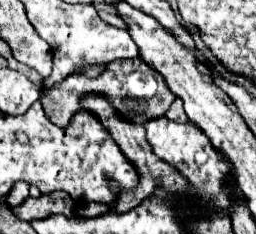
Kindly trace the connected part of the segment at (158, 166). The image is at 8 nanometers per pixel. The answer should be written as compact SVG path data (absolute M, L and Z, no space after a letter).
M84 93L80 95L80 105L92 113L96 113L96 117L100 117L102 125L106 125L114 137L116 143L120 143L120 149L122 153L126 153L126 157L136 165L136 169L140 169L140 189L136 189L136 193L124 193L124 197L120 197L120 201L116 203L114 211L128 211L130 207L136 207L140 201L148 199L154 189L156 189L156 181L160 181L160 185L164 185L164 189L180 189L180 193L188 191L188 181L176 173L174 169L170 169L168 165L164 165L164 161L160 161L154 153L152 153L152 147L148 145L146 137L144 137L144 127L142 125L134 125L130 121L126 121L114 107L112 103L108 101L108 97L104 93Z

